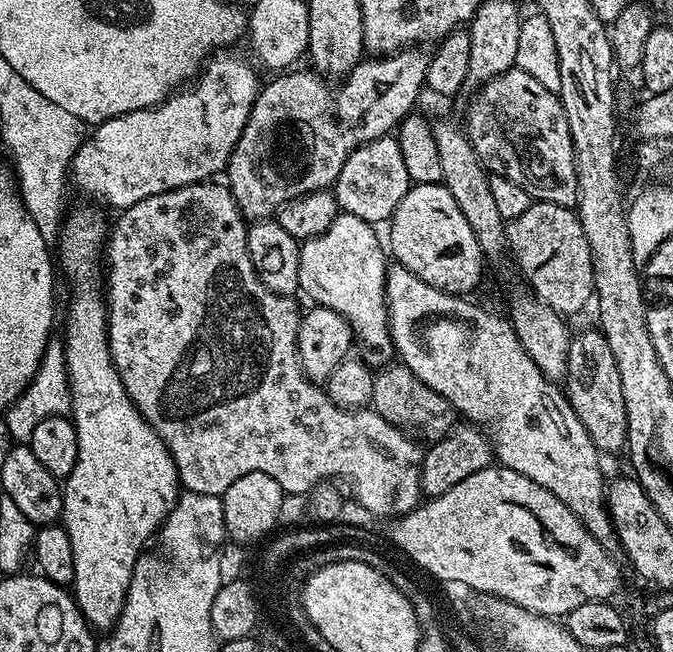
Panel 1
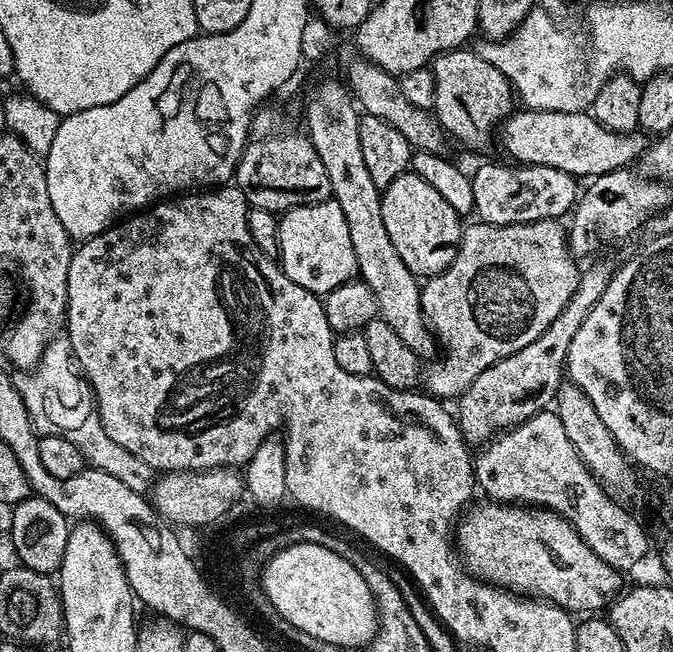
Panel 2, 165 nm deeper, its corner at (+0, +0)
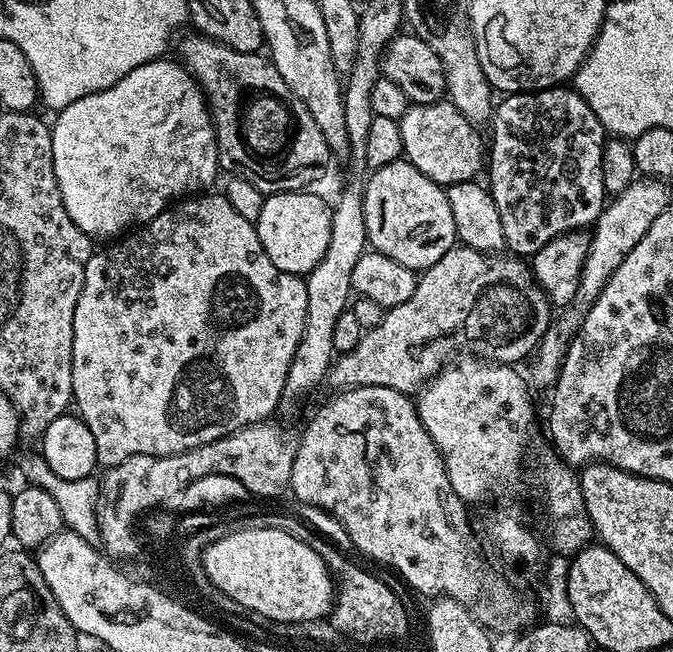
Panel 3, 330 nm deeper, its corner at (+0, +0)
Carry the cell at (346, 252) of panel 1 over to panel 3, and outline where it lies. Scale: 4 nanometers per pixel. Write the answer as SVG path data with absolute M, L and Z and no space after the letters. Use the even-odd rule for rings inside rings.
M303 190L265 195L262 214L254 221L262 250L278 266L278 270L291 276L307 277L322 262L326 246L330 246L332 210L329 201L315 196L315 191Z

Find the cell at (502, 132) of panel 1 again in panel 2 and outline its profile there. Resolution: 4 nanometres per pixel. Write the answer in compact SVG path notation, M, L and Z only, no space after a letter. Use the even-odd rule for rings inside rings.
M457 50L454 52L444 52L432 61L430 67L434 78L434 115L440 121L441 128L449 137L461 140L468 148L484 148L488 144L488 139L493 139L494 129L503 124L514 112L514 93L512 84L504 75L498 66L486 62L479 51Z

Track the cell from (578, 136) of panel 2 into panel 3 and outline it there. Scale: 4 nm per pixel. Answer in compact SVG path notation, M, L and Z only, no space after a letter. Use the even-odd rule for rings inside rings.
M441 98L432 104L412 104L400 121L403 159L407 160L426 178L447 186L476 180L486 160L486 140L480 137L481 129L466 119L451 100Z

